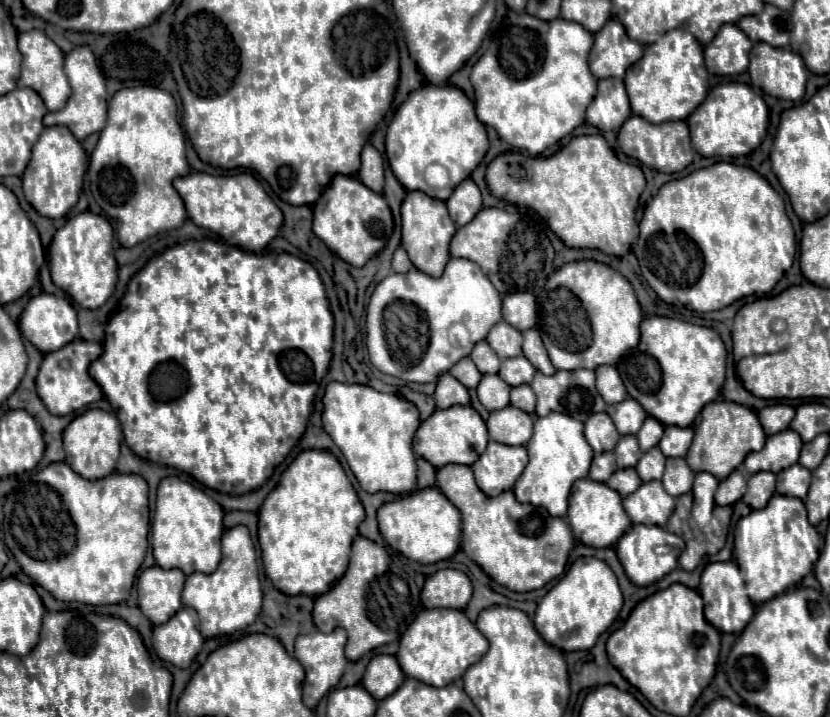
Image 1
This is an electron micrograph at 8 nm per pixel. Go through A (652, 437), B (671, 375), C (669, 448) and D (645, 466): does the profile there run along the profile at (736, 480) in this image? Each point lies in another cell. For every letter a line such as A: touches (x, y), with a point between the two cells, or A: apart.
A: apart
B: apart
C: apart
D: apart

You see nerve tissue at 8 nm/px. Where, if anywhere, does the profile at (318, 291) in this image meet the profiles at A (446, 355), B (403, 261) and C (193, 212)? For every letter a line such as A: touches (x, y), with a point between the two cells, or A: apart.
A: apart
B: apart
C: touches (241, 248)

